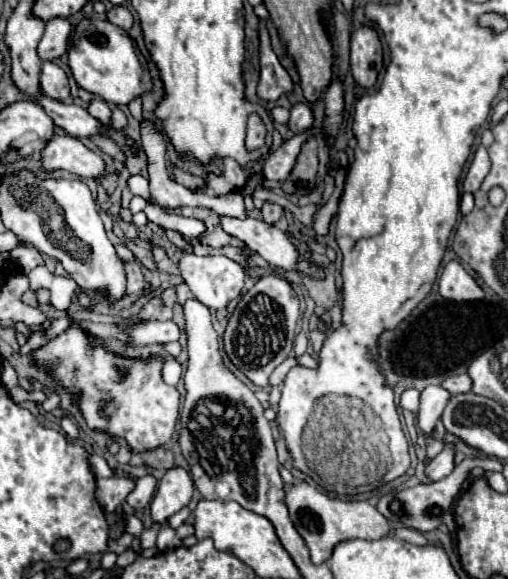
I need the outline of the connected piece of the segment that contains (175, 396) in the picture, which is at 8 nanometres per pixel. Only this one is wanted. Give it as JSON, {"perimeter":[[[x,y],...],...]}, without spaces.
{"perimeter":[[[71,321],[65,333],[35,349],[31,361],[51,375],[59,389],[73,395],[73,403],[89,429],[123,439],[135,453],[145,453],[167,443],[175,431],[181,397],[177,387],[167,385],[161,377],[165,359],[161,355],[153,355],[151,359],[129,359],[101,345],[93,345],[89,337],[91,333],[85,327]]]}

